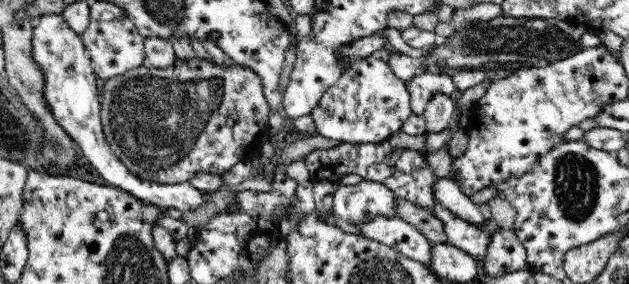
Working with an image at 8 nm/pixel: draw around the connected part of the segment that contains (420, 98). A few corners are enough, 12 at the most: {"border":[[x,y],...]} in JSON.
{"border":[[420,72],[406,81],[411,109],[423,116],[432,96],[457,90],[449,76]]}

